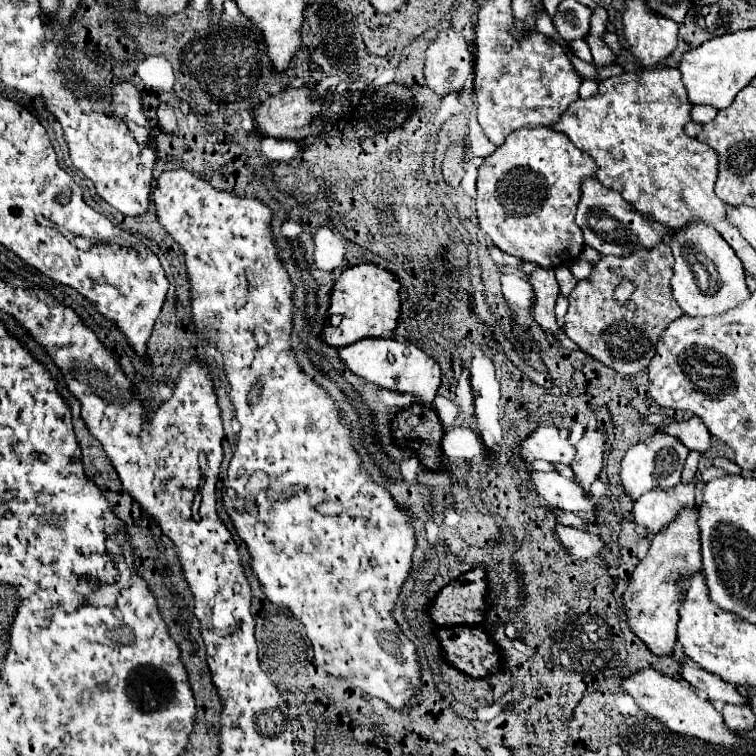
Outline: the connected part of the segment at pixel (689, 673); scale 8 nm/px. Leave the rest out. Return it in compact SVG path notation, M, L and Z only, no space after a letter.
M684 664L682 668L682 680L686 680L692 688L696 688L700 694L706 694L706 698L714 704L736 704L736 706L750 706L748 698L742 696L738 686L732 686L730 682L720 680L716 674L710 674L706 670L700 670L696 664Z

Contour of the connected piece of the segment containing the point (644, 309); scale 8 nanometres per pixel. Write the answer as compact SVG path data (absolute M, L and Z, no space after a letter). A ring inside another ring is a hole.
M660 244L654 250L634 252L628 258L602 256L602 260L596 264L596 272L592 272L590 278L580 280L568 296L570 308L564 318L566 336L572 338L592 358L616 372L636 374L646 370L656 354L660 334L682 316L680 306L676 300L672 300L672 266L674 256L666 244ZM624 278L634 284L634 292L626 304L618 304L612 298L612 292Z

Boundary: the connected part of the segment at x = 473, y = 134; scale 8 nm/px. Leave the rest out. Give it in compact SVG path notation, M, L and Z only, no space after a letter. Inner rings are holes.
M474 116L474 122L472 122L472 118L470 118L468 142L470 142L470 152L472 152L474 156L482 156L482 158L484 158L484 156L490 156L490 154L496 150L496 146L492 146L492 142L486 140L482 128L480 128L478 122L476 122L476 116Z

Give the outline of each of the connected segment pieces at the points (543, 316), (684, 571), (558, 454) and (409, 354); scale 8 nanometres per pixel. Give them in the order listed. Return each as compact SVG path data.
M538 268L530 274L530 284L534 288L534 318L546 334L556 336L558 332L562 332L562 326L556 322L554 314L558 296L558 282L554 278L554 272L544 272L542 268Z
M684 506L680 510L680 514L676 516L676 520L672 520L672 524L668 524L668 528L662 528L660 534L654 536L648 554L640 560L640 564L636 566L630 586L624 592L624 606L628 612L628 624L632 628L632 632L644 640L644 644L654 652L654 654L670 654L674 650L676 644L676 626L680 620L680 606L684 602L684 594L678 588L680 580L686 580L690 576L694 576L696 572L702 570L702 552L700 552L700 524L698 524L698 506Z
M554 426L538 428L532 436L528 436L522 442L520 452L522 452L526 462L532 462L532 458L540 458L540 460L546 460L546 462L554 462L554 464L560 462L560 464L566 464L566 466L572 464L572 460L576 456L576 448Z
M362 338L350 346L340 348L340 358L346 366L362 376L366 382L378 384L380 388L396 390L402 394L414 394L424 404L430 404L440 386L440 366L426 352L416 348L412 342L398 342L394 338Z

